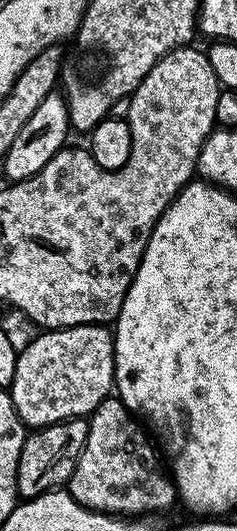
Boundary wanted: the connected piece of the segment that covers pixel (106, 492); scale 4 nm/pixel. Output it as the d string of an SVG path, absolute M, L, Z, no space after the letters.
M111 395L88 422L87 443L67 482L68 493L80 505L110 515L153 515L149 513L178 504L176 484L166 466L165 469L161 466L149 442L150 434L120 399Z

